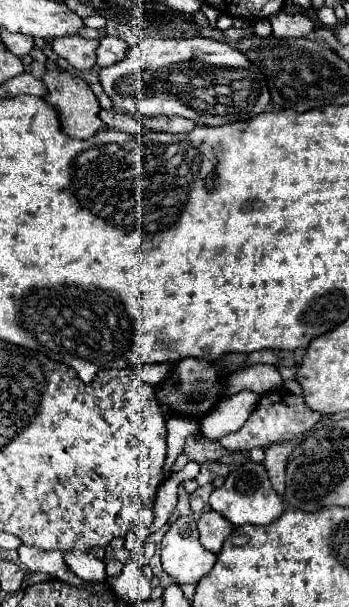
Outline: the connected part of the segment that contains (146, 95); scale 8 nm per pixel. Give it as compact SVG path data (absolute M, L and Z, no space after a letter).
M145 37L139 41L139 45L129 47L127 55L121 61L117 61L115 65L103 67L99 73L99 81L105 93L111 97L115 109L127 111L133 117L137 115L147 115L147 117L179 115L179 117L191 119L201 125L211 125L211 127L251 119L263 113L271 99L263 73L255 65L251 65L251 61L247 61L247 57L241 51L233 49L227 43L219 43L213 39L201 39L201 37L193 37L193 39Z

